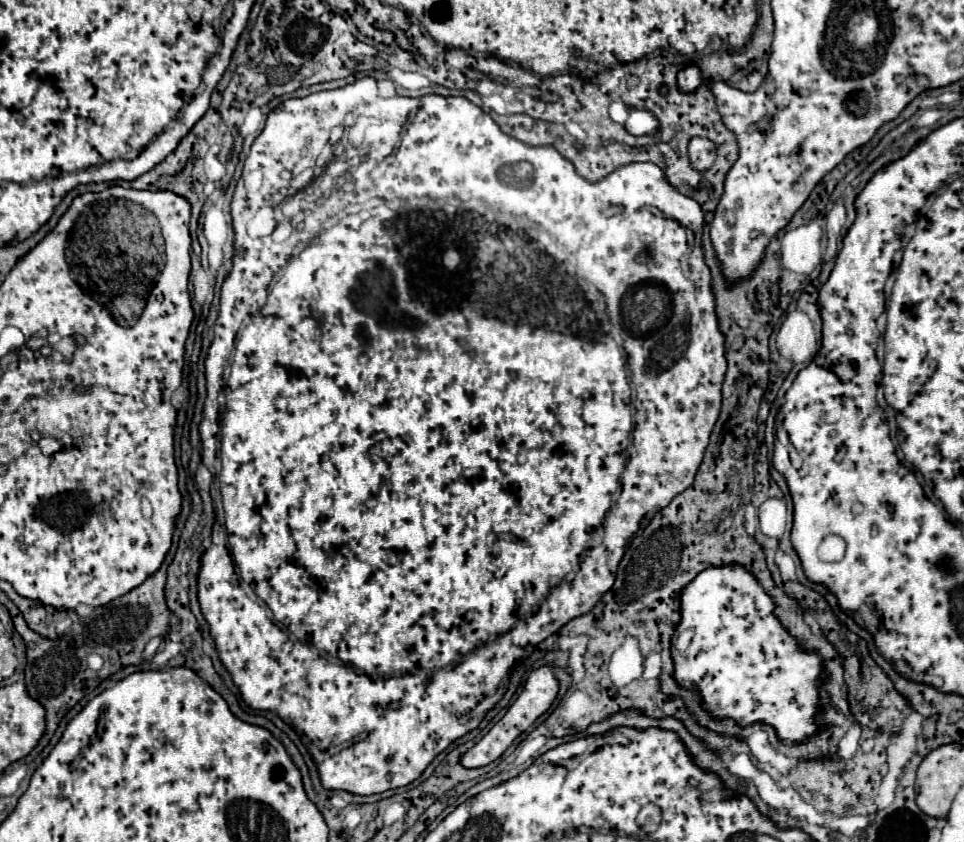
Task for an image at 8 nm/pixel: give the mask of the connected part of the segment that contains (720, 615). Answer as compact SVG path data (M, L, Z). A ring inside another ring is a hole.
M729 563L725 567L707 567L703 569L691 583L685 585L685 591L681 591L681 619L673 631L673 643L671 643L671 659L673 659L673 679L689 689L689 691L697 691L701 695L701 707L711 713L713 719L733 719L737 725L747 727L747 725L755 725L755 723L763 723L763 725L771 725L777 733L779 741L787 741L787 743L799 743L801 739L805 739L811 733L821 731L817 719L819 713L823 713L821 709L821 699L819 699L819 689L823 685L823 679L827 677L825 671L825 663L821 659L821 655L817 651L809 651L809 649L801 649L799 641L781 625L781 621L777 619L777 615L773 613L775 603L771 599L769 593L765 593L765 589L761 587L761 583L757 583L757 579L753 579L753 573L747 567L741 567L739 563Z

